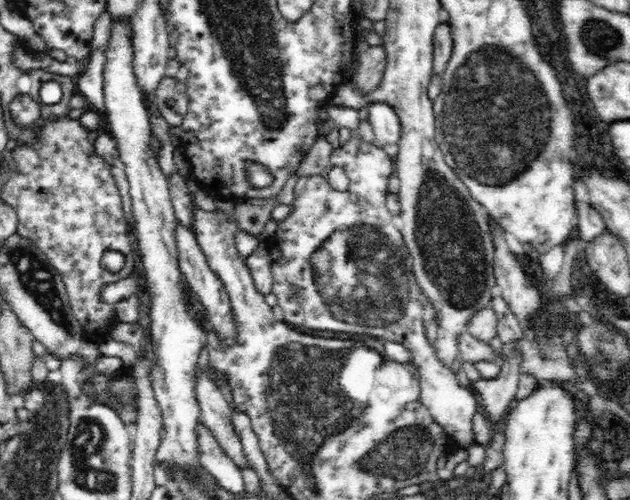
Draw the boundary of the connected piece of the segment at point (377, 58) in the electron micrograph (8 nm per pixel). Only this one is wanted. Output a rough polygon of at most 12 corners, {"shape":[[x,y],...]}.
{"shape":[[357,42],[360,67],[351,78],[371,94],[382,80],[387,53],[384,45]]}

